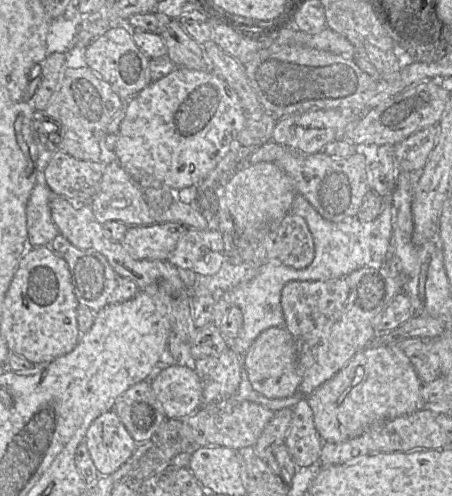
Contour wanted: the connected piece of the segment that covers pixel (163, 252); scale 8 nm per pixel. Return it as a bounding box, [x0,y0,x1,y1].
[122,222,187,260]

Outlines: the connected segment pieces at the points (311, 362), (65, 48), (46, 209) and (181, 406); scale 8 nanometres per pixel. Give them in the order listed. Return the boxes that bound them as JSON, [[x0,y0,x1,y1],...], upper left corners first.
[[281,258,403,396],[46,3,82,55],[26,180,59,248],[149,364,203,418]]

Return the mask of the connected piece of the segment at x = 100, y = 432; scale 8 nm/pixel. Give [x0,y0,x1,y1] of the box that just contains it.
[84,410,137,476]

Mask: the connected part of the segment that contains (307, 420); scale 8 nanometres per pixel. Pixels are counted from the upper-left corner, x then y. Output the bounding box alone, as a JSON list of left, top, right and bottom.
[284,398,323,467]

